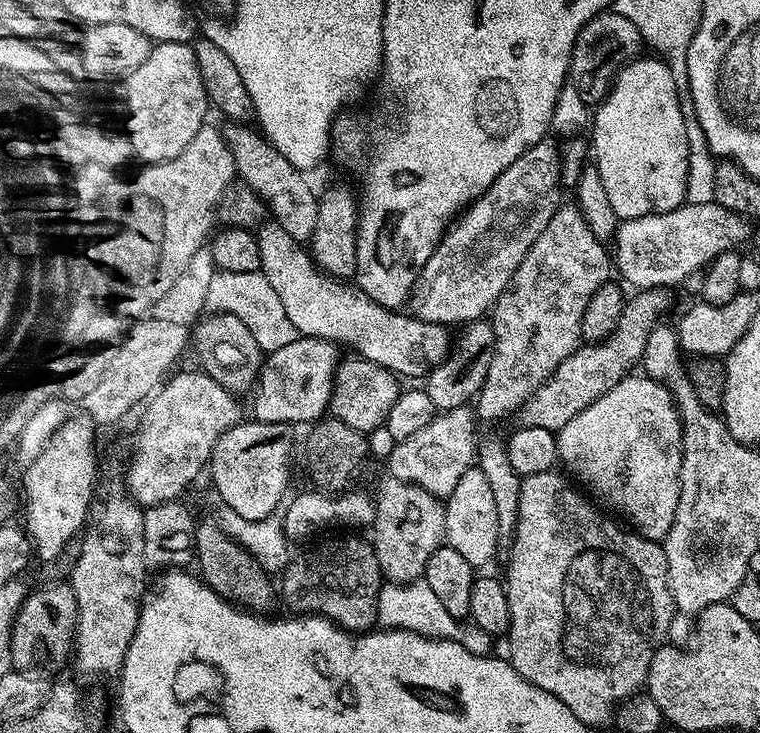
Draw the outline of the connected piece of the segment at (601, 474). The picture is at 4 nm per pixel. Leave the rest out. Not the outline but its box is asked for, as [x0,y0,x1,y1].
[556,374,684,542]

